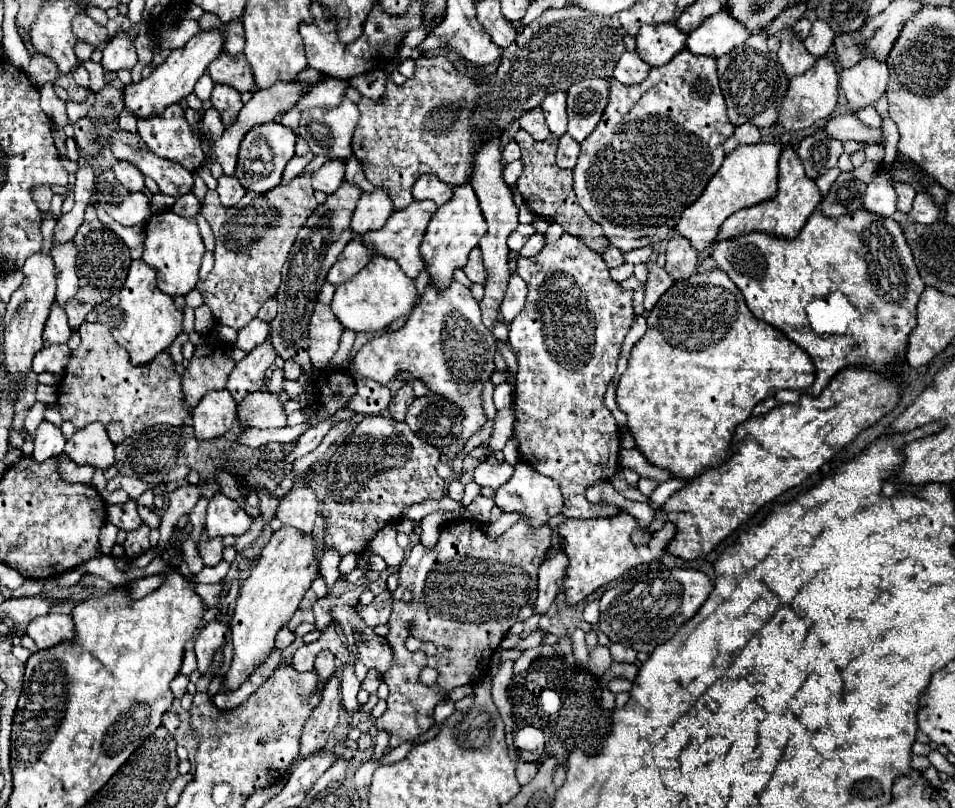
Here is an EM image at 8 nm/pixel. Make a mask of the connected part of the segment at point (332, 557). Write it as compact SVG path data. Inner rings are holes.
M334 547L324 549L324 555L320 559L320 569L322 569L322 577L328 583L328 589L334 587L334 575L340 575L338 563L340 563L340 553Z

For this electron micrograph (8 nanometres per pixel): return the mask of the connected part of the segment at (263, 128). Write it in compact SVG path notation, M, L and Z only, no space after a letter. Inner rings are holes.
M276 121L256 125L256 129L252 129L252 133L246 133L244 141L240 143L238 163L236 163L236 177L240 179L242 187L256 191L256 193L266 193L268 189L276 187L282 181L286 163L294 157L296 141L296 133L290 127L276 123Z

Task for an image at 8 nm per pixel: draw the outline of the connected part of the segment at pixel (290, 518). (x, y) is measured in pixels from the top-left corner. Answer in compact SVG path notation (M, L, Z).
M300 479L280 501L276 517L284 525L292 525L304 533L312 533L314 519L318 513L318 499L310 487L310 479Z

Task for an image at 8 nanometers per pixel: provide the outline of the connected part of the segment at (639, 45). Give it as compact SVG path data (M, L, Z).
M642 25L636 37L636 51L648 65L660 67L686 49L686 39L688 33L680 33L676 25Z

